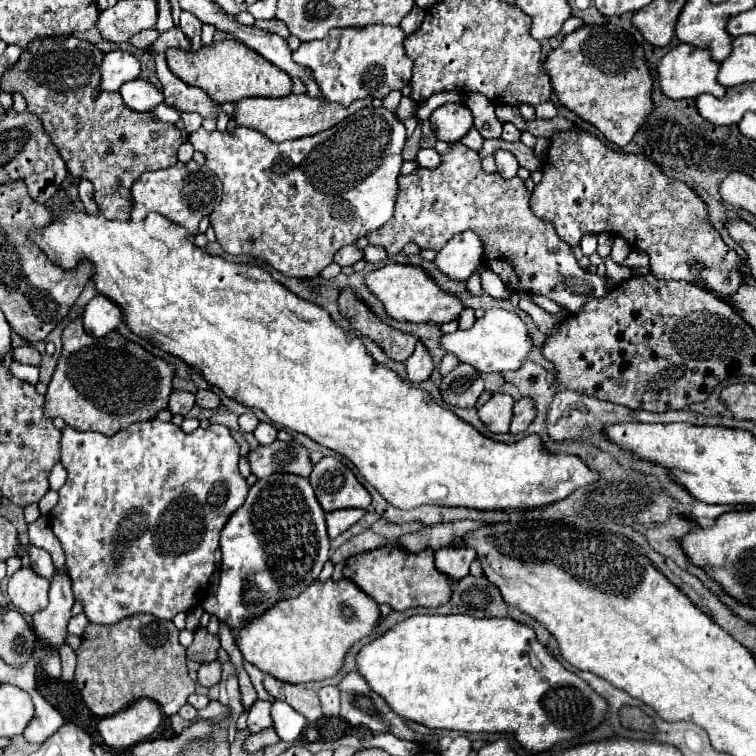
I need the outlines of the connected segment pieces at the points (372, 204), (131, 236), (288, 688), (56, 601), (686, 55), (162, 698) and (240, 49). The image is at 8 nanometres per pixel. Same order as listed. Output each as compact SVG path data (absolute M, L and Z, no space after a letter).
M368 107L368 109L356 111L354 115L346 117L342 123L334 125L328 131L322 131L322 133L310 135L310 137L300 137L300 139L294 139L294 141L274 143L264 133L258 133L258 131L254 131L250 127L244 127L244 125L236 127L234 131L224 131L224 133L220 133L220 131L208 133L204 129L198 129L188 137L188 141L194 145L196 151L206 155L206 167L210 167L210 171L214 171L218 175L218 179L222 181L222 185L224 185L222 201L210 215L210 223L216 231L216 239L222 245L222 249L226 253L232 253L232 255L254 255L262 261L268 261L276 271L280 271L288 277L318 277L320 271L326 265L332 263L334 253L338 249L342 249L346 245L352 245L358 237L364 237L368 231L382 227L392 217L394 203L396 203L396 193L398 193L398 175L400 175L400 167L404 163L402 149L404 149L404 143L406 143L406 127L386 107L380 107L380 109Z
M80 211L66 213L66 215L58 215L52 225L36 231L36 235L32 235L32 241L50 257L50 261L60 265L62 269L74 269L76 263L82 257L90 259L94 263L96 289L102 295L118 301L118 305L124 311L124 319L126 319L128 327L138 337L158 345L166 353L172 353L172 355L184 359L188 365L198 367L202 371L204 379L210 385L220 387L224 391L224 395L240 401L246 407L262 409L270 417L272 423L284 425L284 427L288 427L292 431L298 431L298 433L304 433L310 439L314 439L316 443L320 443L320 445L344 455L346 459L350 459L356 465L360 475L372 487L376 487L376 491L388 503L392 503L398 509L414 509L414 507L420 507L424 503L430 503L430 505L466 507L466 509L480 509L480 511L506 511L506 509L528 511L528 509L536 509L536 507L558 503L558 501L566 499L570 493L574 493L578 487L584 487L584 485L590 485L590 483L598 481L598 473L594 473L594 469L590 469L584 461L580 461L580 457L568 455L568 453L550 453L550 451L546 451L538 435L528 435L528 437L524 437L524 439L520 439L516 443L500 443L500 441L494 441L494 439L482 435L470 423L460 419L454 411L438 405L428 391L406 383L394 369L376 363L372 359L372 355L366 351L362 339L338 329L334 325L334 321L330 319L326 309L322 309L322 307L318 307L318 305L314 305L314 303L310 303L306 299L300 299L296 293L292 293L290 289L286 289L284 285L274 281L272 275L266 269L262 269L260 265L254 265L254 263L230 263L230 261L226 261L222 257L214 257L214 255L202 251L200 247L190 243L184 227L168 221L166 217L162 217L158 213L148 213L146 221L132 221L132 219L128 219L128 221L120 221L120 219L108 221L102 215L96 217L96 215L80 213Z
M264 675L264 689L278 701L284 701L292 705L300 715L304 715L308 721L318 721L322 713L322 705L318 701L316 691L308 689L306 685L294 685L284 683L280 679L274 679L272 675Z
M56 569L50 591L48 591L50 603L44 611L36 613L34 619L34 631L42 641L46 641L52 647L60 647L68 635L66 625L70 619L70 609L74 605L74 595L70 587L70 579L62 569Z
M680 43L676 49L666 53L662 61L658 63L658 81L662 87L662 93L670 99L696 99L702 93L712 93L714 97L724 97L726 87L718 83L718 69L720 63L712 59L712 53L708 49L700 49L688 43Z
M134 615L116 625L90 623L78 649L76 685L84 703L98 717L110 717L138 699L152 699L164 715L174 715L194 693L194 681L186 669L186 649L178 643L178 629L172 621L154 615Z
M234 39L212 43L208 47L202 45L198 53L168 49L166 61L170 71L174 71L184 83L204 89L218 103L240 101L246 97L286 97L292 87L292 79L284 71L270 65L262 55Z

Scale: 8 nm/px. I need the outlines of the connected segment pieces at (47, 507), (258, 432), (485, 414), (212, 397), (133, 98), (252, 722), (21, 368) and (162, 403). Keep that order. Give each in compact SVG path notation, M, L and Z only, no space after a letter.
M53 490L48 491L48 493L46 493L46 495L38 502L40 513L42 515L48 515L58 502L58 498L57 492Z
M260 423L260 425L254 429L254 435L256 435L256 439L260 441L260 445L270 445L270 443L274 443L274 441L276 441L276 433L278 433L278 429L276 429L274 425L270 425L270 423Z
M496 393L490 401L484 403L484 407L478 409L478 415L484 425L488 425L494 433L506 433L512 421L512 407L514 399L508 393Z
M198 391L196 393L196 405L202 407L202 409L218 409L220 407L220 399L212 391Z
M134 79L124 83L120 87L120 95L122 101L134 111L152 111L154 107L164 103L162 91L154 83L144 79Z
M260 699L250 707L250 711L248 711L248 731L250 733L258 733L272 725L270 707L272 705L268 701L260 701Z
M12 361L10 371L12 371L14 377L18 377L18 379L22 379L22 381L26 381L26 383L32 383L32 385L38 383L38 367L22 365L20 361Z
M80 317L72 319L62 331L62 353L44 395L46 417L62 417L76 431L98 431L110 437L128 423L154 419L158 411L168 409L176 369L144 347L128 343L118 331L92 337L84 333Z

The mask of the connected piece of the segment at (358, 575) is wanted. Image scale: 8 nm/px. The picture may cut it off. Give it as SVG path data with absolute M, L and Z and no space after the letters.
M384 545L378 549L364 551L360 555L356 553L346 561L344 575L350 577L376 603L386 603L396 611L404 611L408 607L418 605L440 607L450 601L452 581L438 573L432 549L426 549L426 553L402 553L402 549L394 549L394 545Z

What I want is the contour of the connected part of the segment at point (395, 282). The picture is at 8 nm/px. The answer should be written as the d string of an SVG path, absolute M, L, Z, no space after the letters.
M388 263L378 271L368 273L366 277L368 289L378 295L384 303L386 313L398 321L414 321L414 323L448 323L462 315L466 305L462 299L438 285L434 277L430 277L420 265L398 265Z

